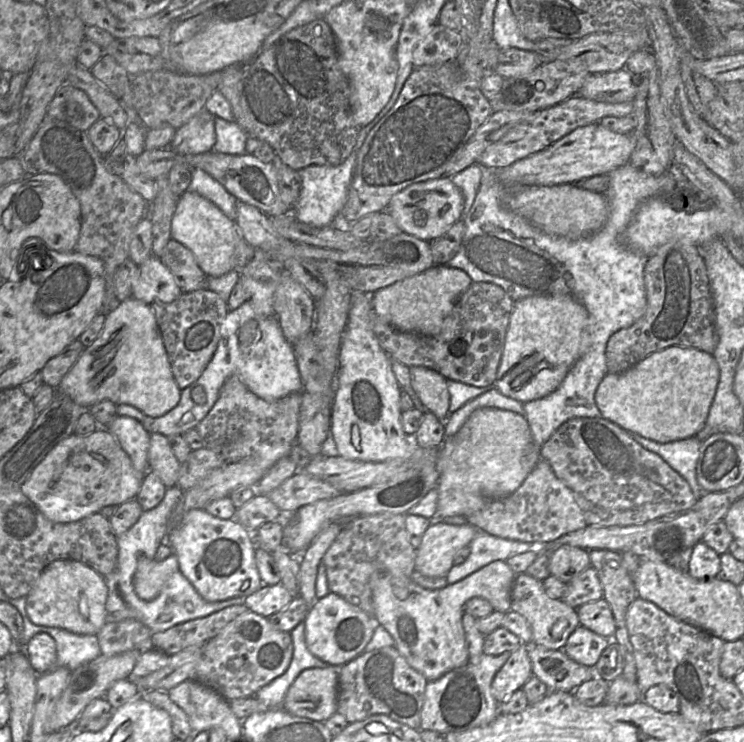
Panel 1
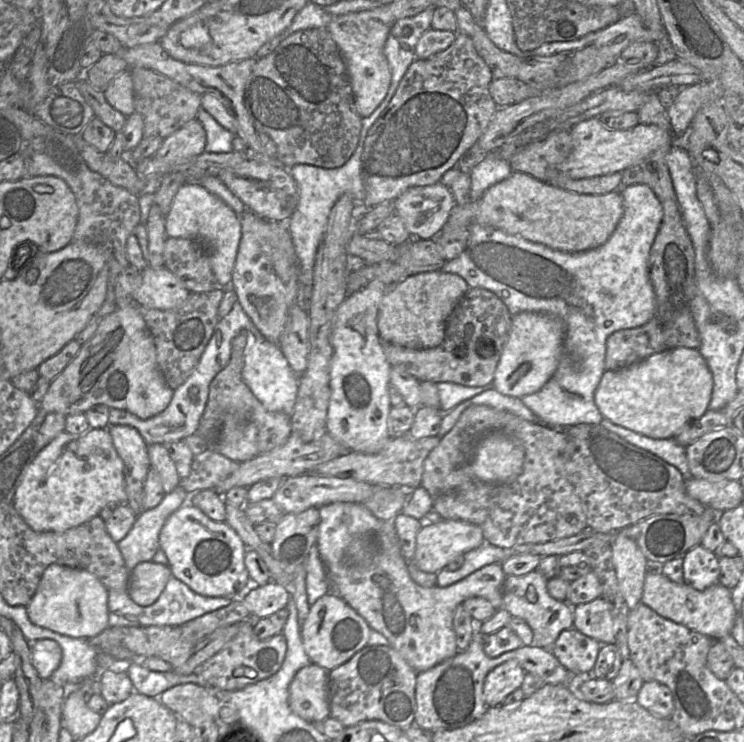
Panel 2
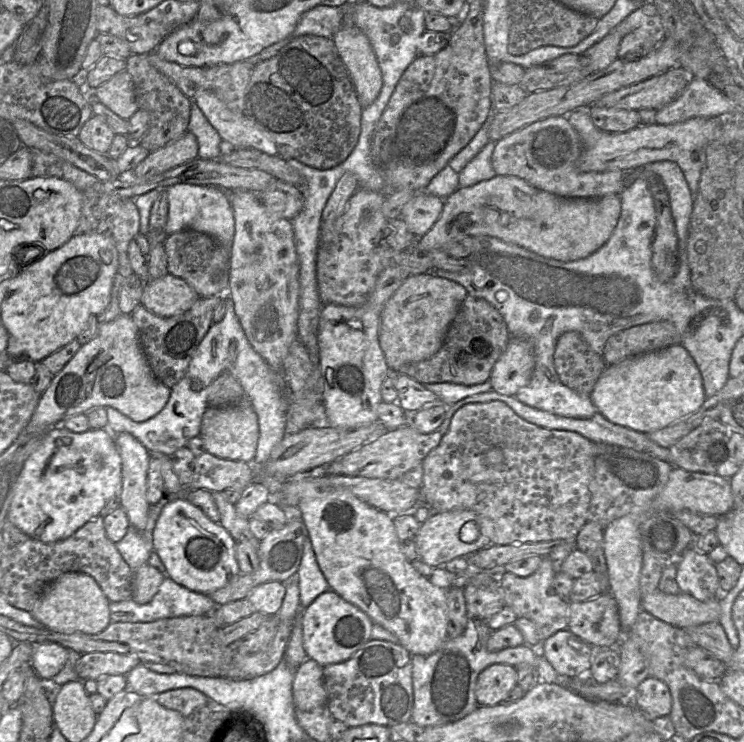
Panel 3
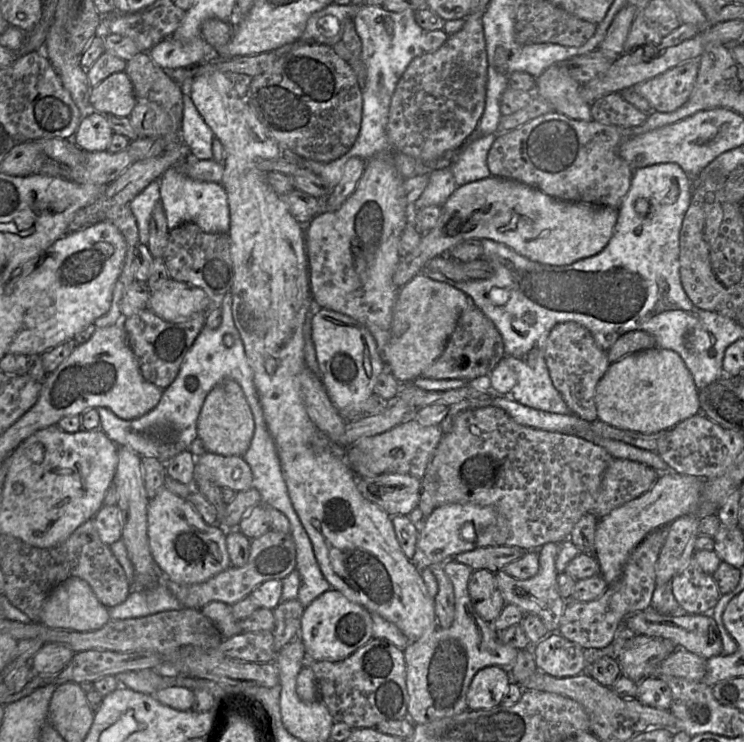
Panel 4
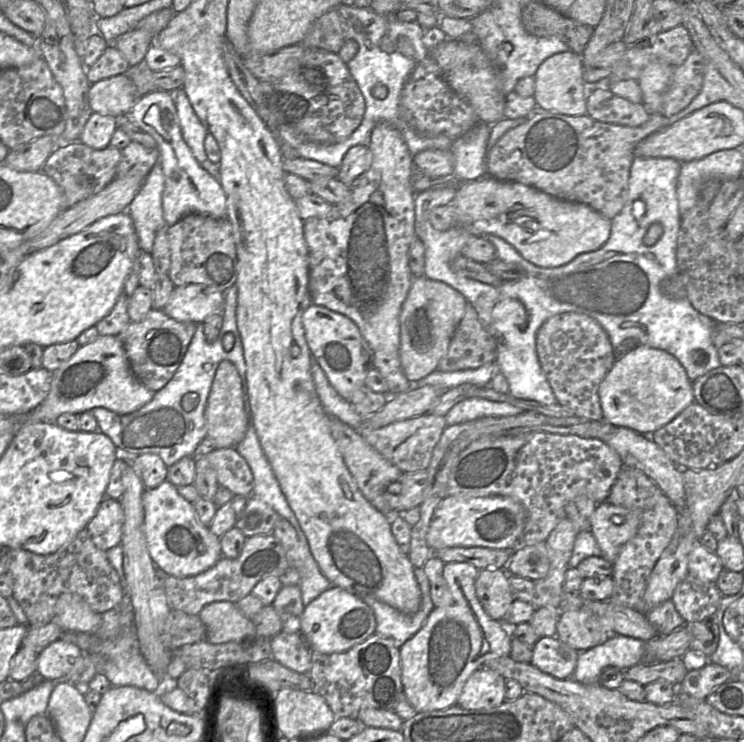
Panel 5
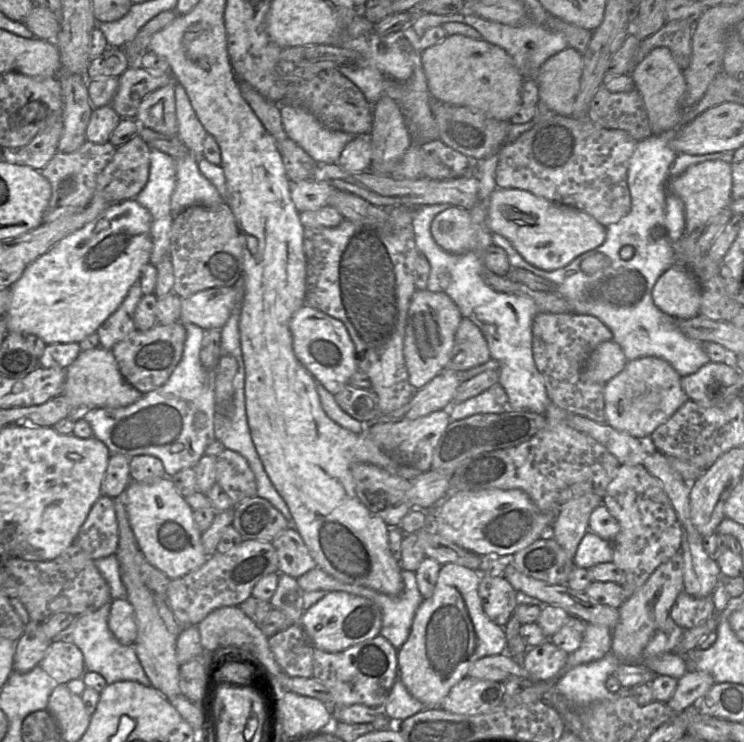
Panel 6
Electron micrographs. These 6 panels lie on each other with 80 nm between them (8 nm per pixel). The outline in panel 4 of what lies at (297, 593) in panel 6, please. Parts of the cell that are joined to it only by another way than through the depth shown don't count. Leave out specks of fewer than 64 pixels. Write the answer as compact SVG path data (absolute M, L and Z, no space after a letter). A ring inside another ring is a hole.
M298 599L282 601L273 610L275 628L273 630L275 653L294 638L300 637L300 624L304 608Z

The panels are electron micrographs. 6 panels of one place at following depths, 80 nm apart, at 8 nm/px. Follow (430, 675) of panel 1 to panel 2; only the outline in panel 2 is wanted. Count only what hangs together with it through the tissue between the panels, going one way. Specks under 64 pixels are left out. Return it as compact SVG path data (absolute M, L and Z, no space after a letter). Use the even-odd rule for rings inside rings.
M335 502L319 507L320 523L316 546L321 561L328 572L330 585L349 606L357 611L368 623L371 629L377 630L388 640L406 662L417 672L429 670L444 660L456 655L459 650L456 634L453 628L455 610L470 597L482 597L488 600L495 609L503 607L503 585L506 574L501 563L491 563L469 574L458 582L440 587L423 587L411 578L408 571L408 561L404 558L400 541L393 521L384 522L375 517L366 507L359 503ZM378 533L381 540L378 547L373 547L367 535ZM349 547L353 549L367 548L368 558L361 563L345 559L344 552Z

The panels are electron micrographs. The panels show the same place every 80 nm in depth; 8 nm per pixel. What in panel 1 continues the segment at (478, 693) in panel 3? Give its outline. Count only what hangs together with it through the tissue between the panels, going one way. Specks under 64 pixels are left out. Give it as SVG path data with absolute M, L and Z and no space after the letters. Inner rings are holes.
M521 644L496 673L491 683L491 693L500 703L516 690L521 689L532 676L532 663L528 655L527 645Z

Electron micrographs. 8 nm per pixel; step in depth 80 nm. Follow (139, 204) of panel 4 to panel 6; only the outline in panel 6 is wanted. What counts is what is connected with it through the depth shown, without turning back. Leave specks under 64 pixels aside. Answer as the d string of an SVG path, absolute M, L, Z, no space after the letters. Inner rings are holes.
M150 149L150 172L147 184L135 197L135 200L146 208L152 217L150 235L152 253L150 263L159 265L166 257L170 257L170 235L175 216L171 212L171 197L176 187L176 160L157 149Z

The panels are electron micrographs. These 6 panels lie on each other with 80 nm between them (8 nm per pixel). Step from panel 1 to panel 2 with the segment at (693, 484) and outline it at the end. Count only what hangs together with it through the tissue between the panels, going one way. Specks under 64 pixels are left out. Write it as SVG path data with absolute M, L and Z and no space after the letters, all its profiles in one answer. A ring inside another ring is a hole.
M603 418L599 424L605 429L617 434L628 443L647 450L673 465L680 471L685 479L692 477L686 456L686 447L679 444L674 438L650 438L614 424L606 418Z

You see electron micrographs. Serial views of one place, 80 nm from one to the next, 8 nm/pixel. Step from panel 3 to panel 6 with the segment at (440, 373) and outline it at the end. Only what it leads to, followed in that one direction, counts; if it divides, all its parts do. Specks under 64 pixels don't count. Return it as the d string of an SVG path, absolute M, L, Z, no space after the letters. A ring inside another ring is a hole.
M462 317L445 369L463 371L483 364L490 358L488 343L479 327Z

